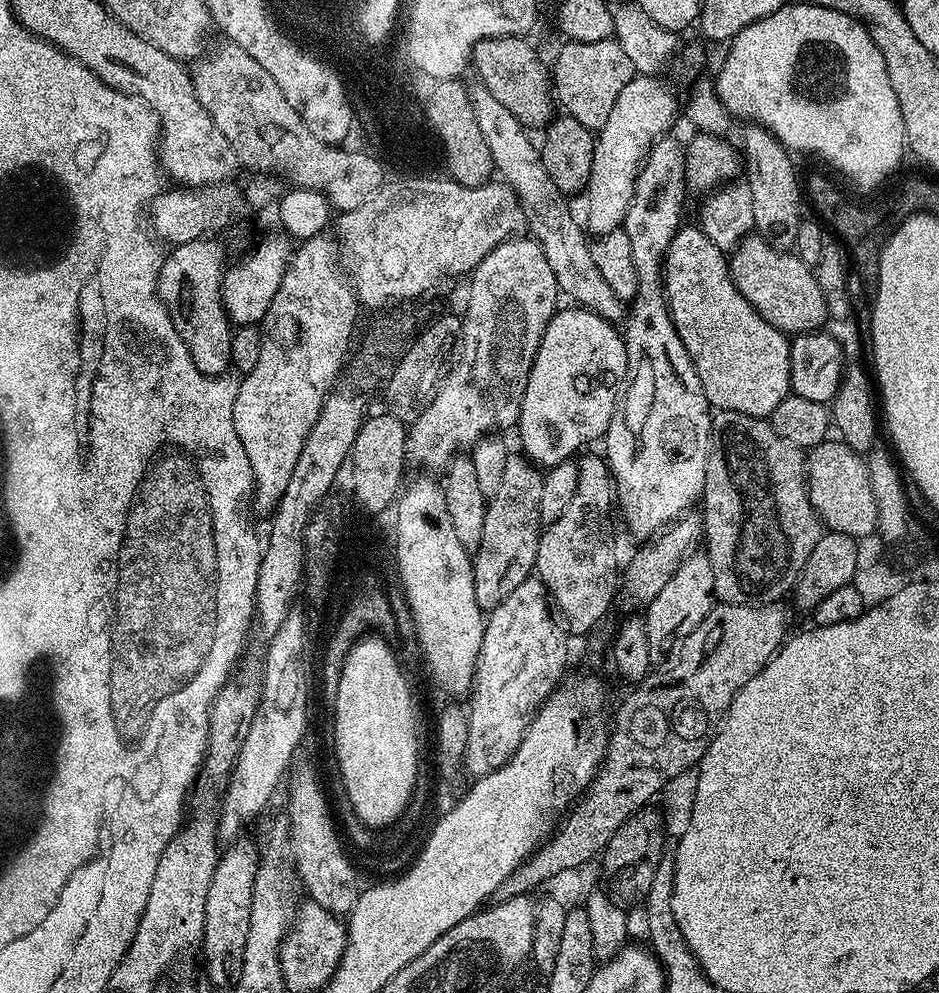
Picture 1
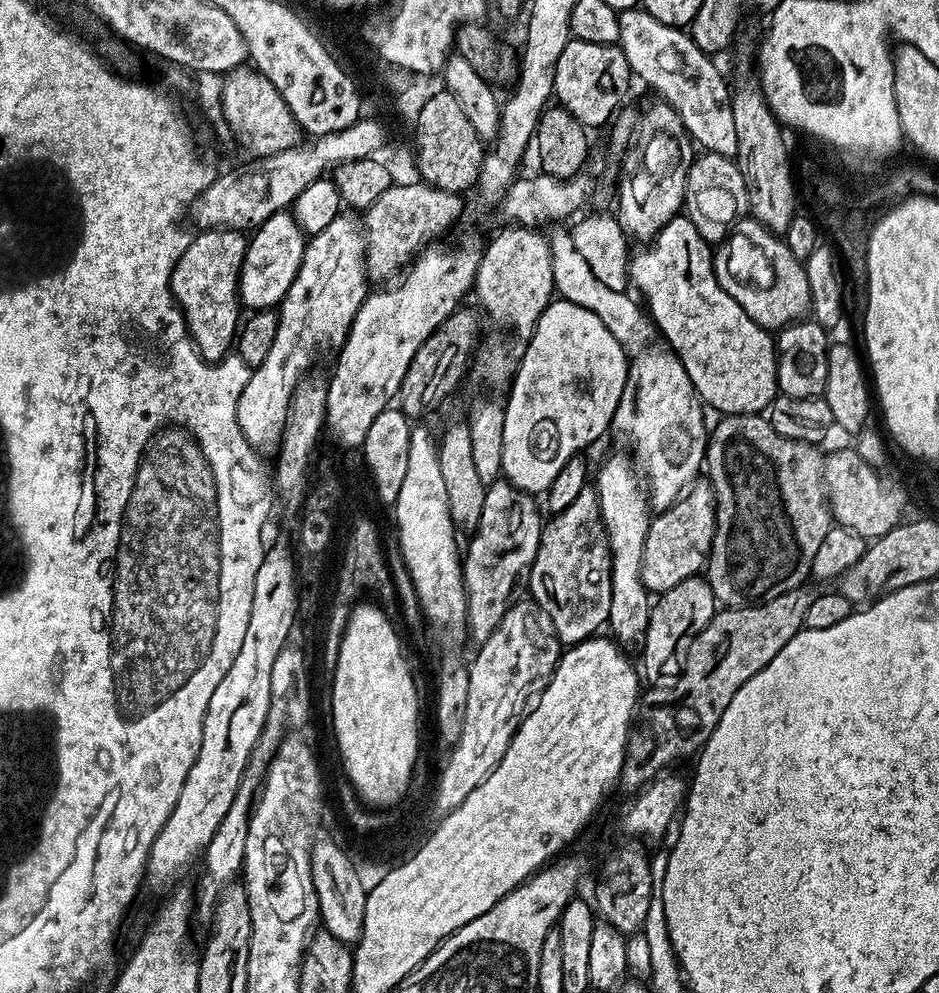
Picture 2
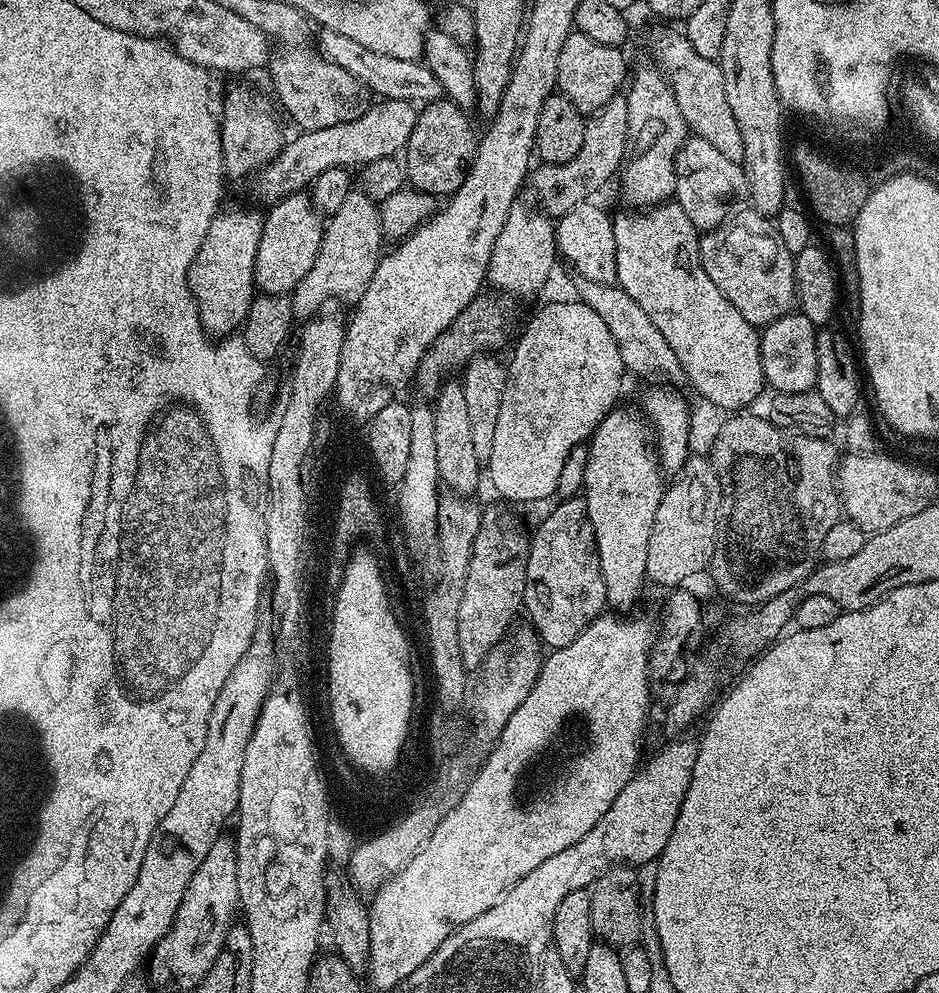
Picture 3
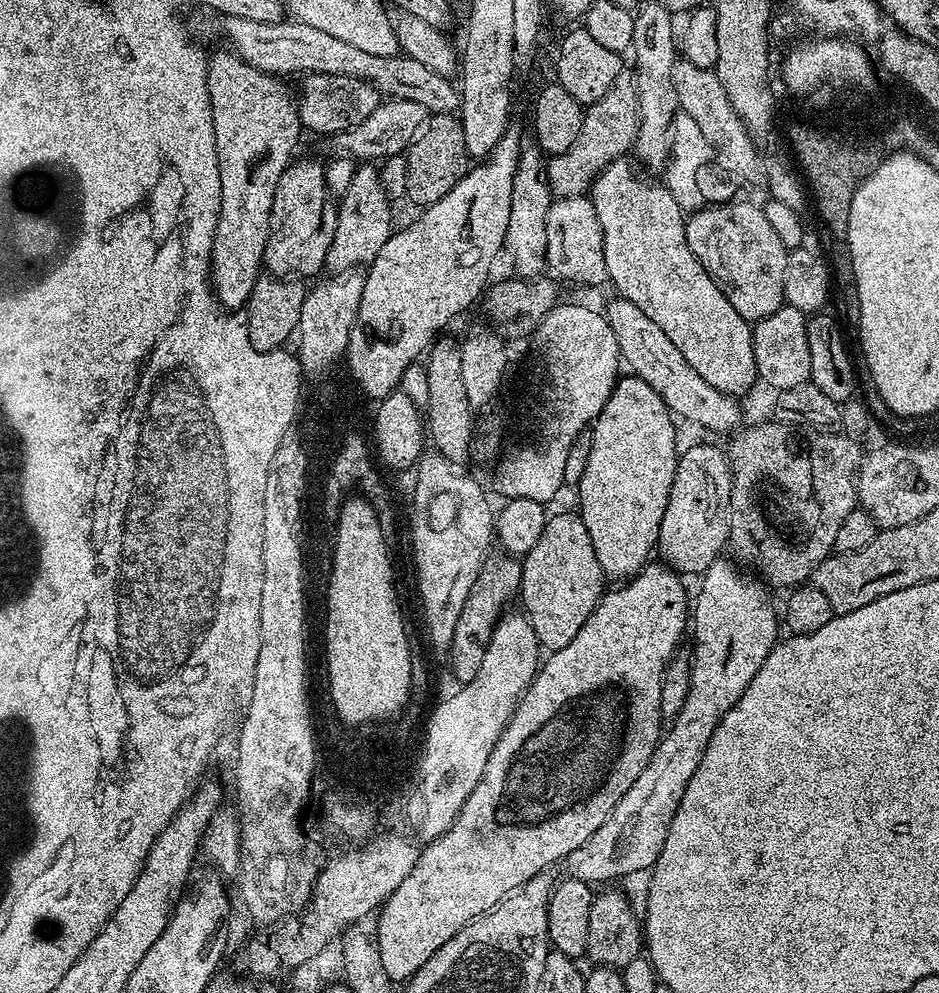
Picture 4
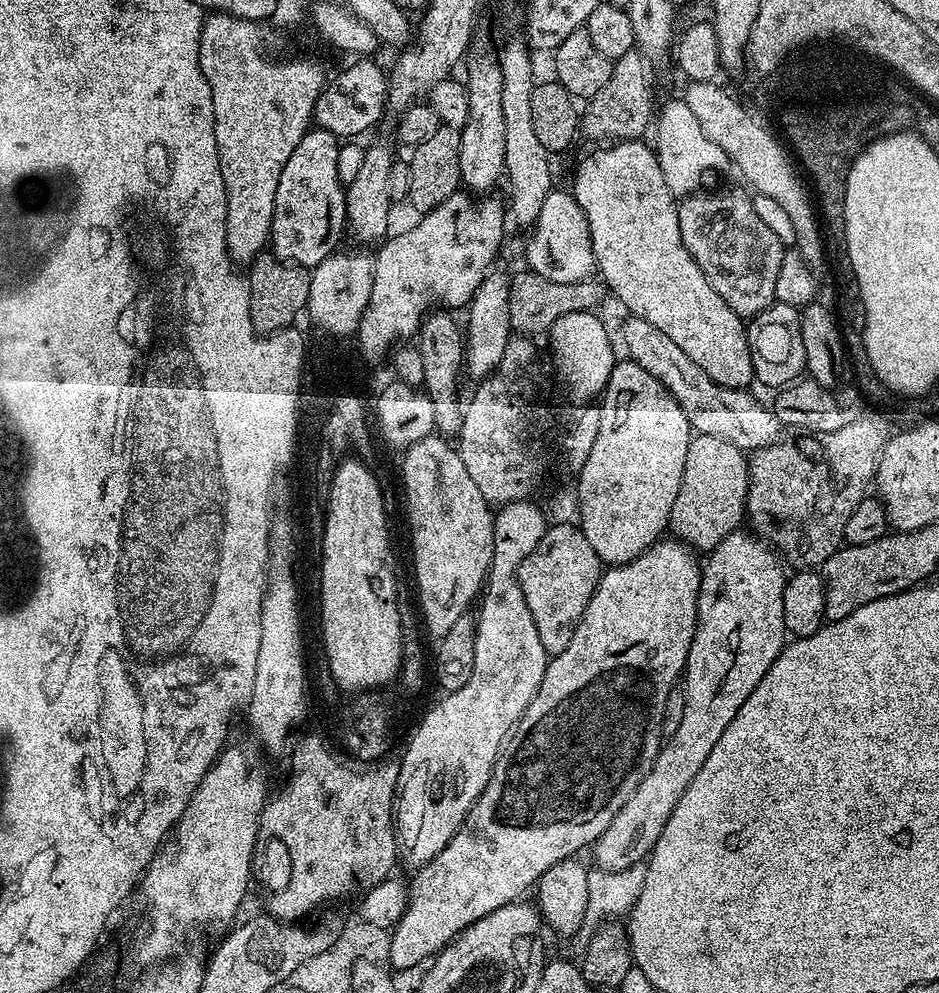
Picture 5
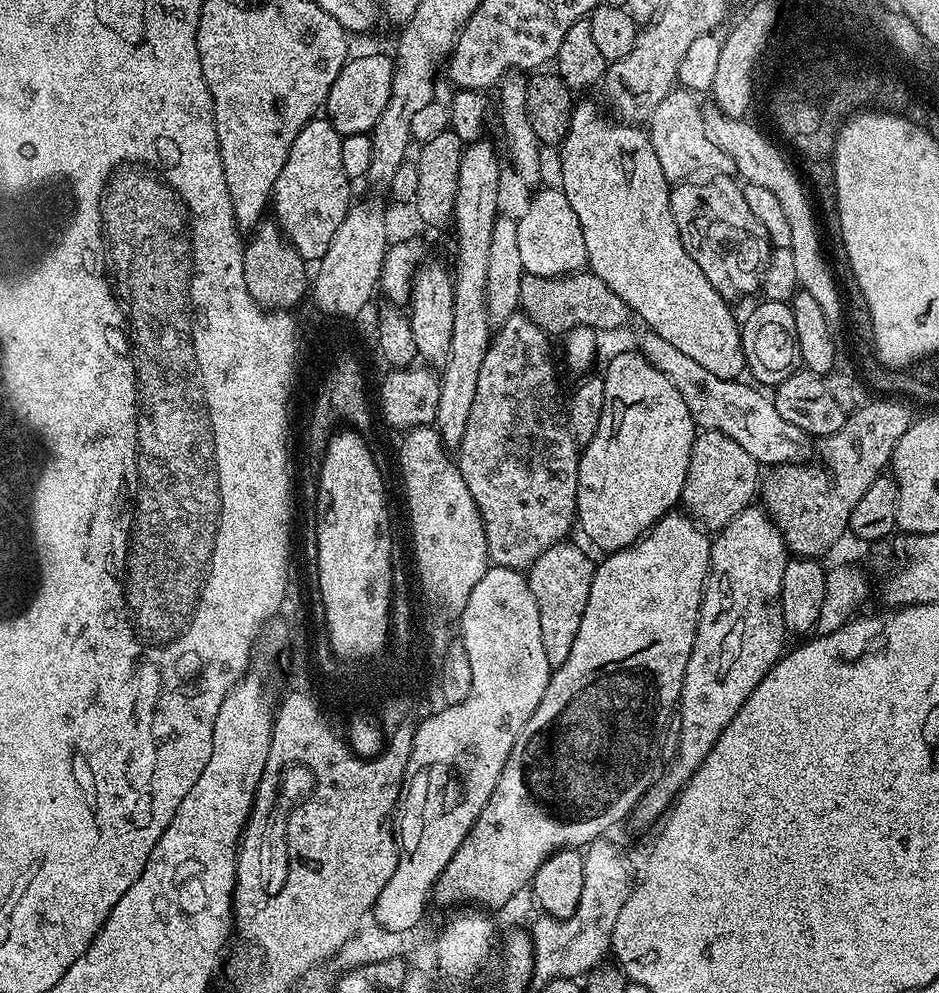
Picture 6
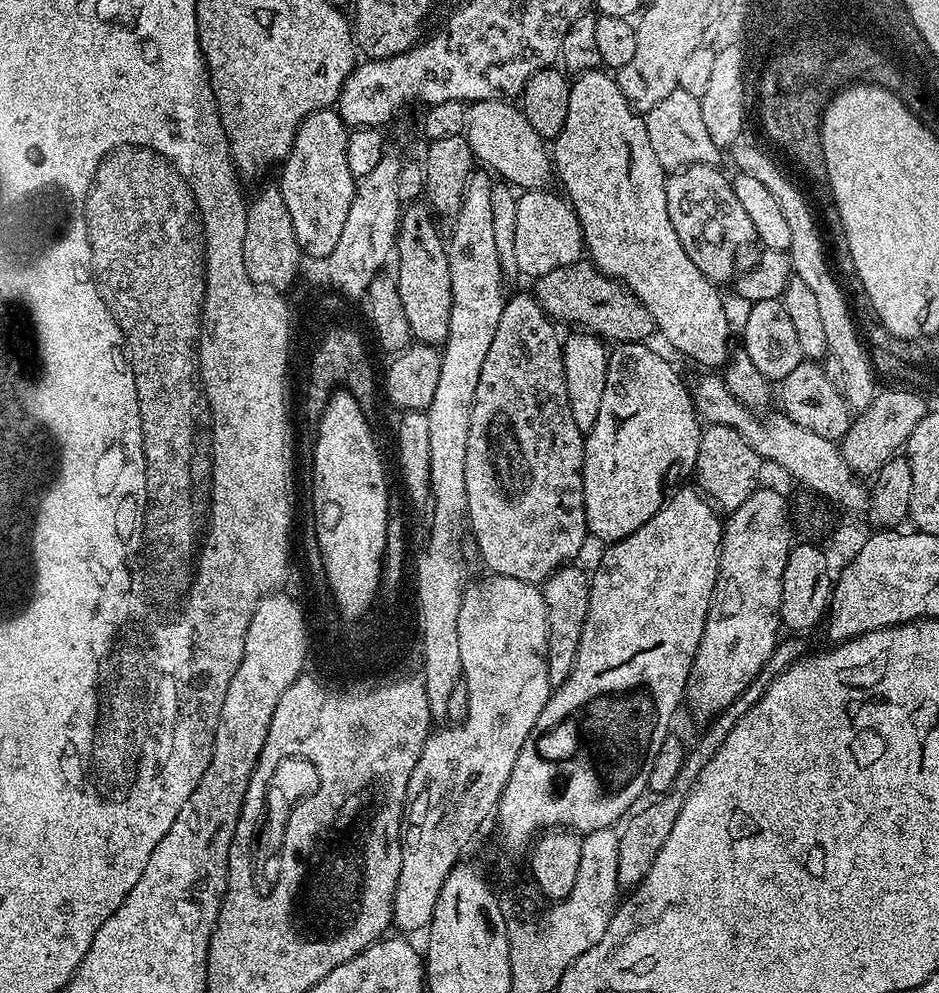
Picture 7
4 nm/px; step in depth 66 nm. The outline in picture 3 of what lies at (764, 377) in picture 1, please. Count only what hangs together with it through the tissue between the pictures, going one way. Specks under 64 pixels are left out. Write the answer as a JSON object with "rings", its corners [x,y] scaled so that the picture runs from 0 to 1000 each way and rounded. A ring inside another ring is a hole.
{"rings":[[[708,203],[700,207],[687,211],[669,211],[673,213],[655,215],[652,218],[652,228],[654,230],[654,246],[656,248],[656,286],[667,296],[671,296],[671,300],[675,300],[675,304],[679,304],[679,308],[684,308],[686,315],[692,319],[692,324],[696,324],[696,328],[701,328],[701,332],[705,332],[705,340],[709,340],[709,344],[714,348],[714,352],[718,352],[718,356],[724,366],[725,376],[735,386],[741,390],[741,395],[750,403],[755,403],[763,411],[772,411],[772,416],[780,417],[785,413],[792,413],[796,407],[801,407],[809,399],[809,394],[815,394],[814,374],[812,373],[812,356],[809,355],[809,334],[806,327],[794,324],[794,320],[790,320],[790,316],[786,316],[786,312],[782,312],[780,305],[773,300],[773,296],[769,296],[769,292],[765,292],[765,288],[760,288],[760,284],[756,280],[756,276],[752,276],[752,272],[745,263],[745,238],[743,231],[735,224],[735,220],[731,220],[731,211],[726,211],[726,207],[719,203]]]}

